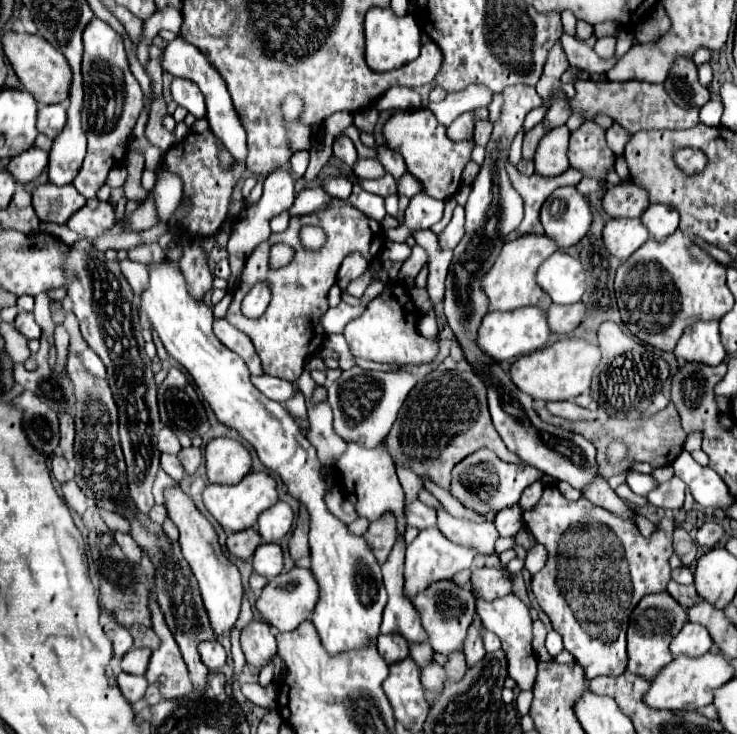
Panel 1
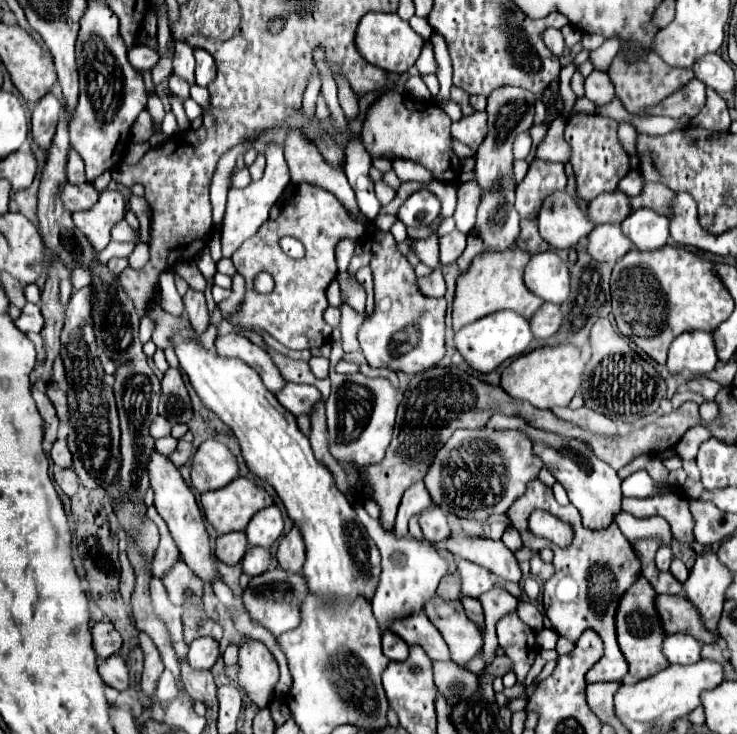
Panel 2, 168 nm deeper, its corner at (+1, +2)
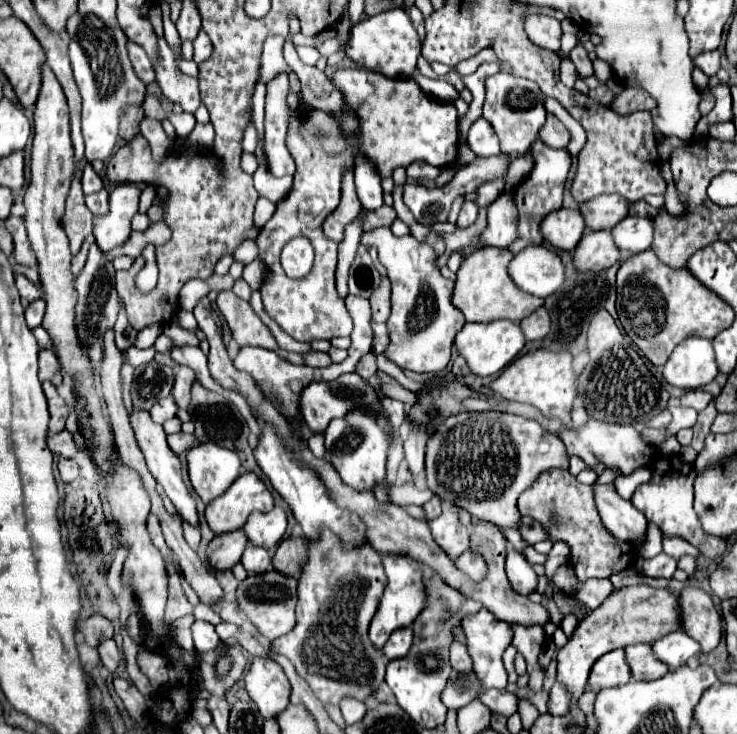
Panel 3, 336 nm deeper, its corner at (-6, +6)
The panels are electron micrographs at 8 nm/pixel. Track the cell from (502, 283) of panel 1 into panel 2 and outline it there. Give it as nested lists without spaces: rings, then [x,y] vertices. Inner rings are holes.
[[[512,245],[510,249],[500,251],[500,253],[496,251],[496,253],[480,255],[480,259],[476,259],[476,263],[472,263],[472,271],[466,271],[464,275],[458,277],[454,311],[452,311],[454,333],[458,333],[464,325],[468,325],[484,315],[496,313],[500,309],[510,309],[510,311],[516,311],[516,313],[524,315],[526,319],[530,319],[544,303],[544,299],[536,297],[524,285],[524,267],[528,265],[530,257],[532,255],[528,251],[522,251],[516,245]]]

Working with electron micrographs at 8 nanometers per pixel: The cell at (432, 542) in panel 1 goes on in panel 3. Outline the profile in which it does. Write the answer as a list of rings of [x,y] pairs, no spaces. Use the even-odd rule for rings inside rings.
[[[383,555],[383,565],[385,565],[385,573],[389,577],[389,583],[387,583],[387,589],[381,597],[379,611],[375,613],[371,627],[369,627],[369,639],[371,639],[371,643],[375,643],[375,649],[379,649],[379,651],[395,629],[407,627],[417,619],[417,615],[423,611],[423,603],[425,603],[421,565],[417,561],[409,561],[403,555]]]

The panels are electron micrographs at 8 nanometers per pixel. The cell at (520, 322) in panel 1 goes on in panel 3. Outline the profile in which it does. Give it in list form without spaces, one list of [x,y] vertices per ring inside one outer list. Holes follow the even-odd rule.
[[[497,319],[491,323],[465,323],[463,329],[455,335],[457,353],[467,361],[471,373],[481,377],[499,373],[507,363],[513,361],[513,357],[523,349],[523,345],[525,337],[519,331],[519,325],[507,319]]]

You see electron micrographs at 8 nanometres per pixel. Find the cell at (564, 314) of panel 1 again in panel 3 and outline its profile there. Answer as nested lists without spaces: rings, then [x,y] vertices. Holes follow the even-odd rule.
[[[539,307],[535,313],[521,319],[519,327],[521,327],[527,341],[543,339],[547,335],[547,331],[549,331],[549,313],[543,307]]]

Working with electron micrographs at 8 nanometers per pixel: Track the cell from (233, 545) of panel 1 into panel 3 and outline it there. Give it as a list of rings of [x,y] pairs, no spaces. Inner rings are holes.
[[[231,531],[231,533],[221,533],[215,535],[213,541],[207,545],[207,557],[209,557],[209,565],[213,569],[231,569],[235,563],[239,563],[245,547],[247,547],[247,539],[243,531]]]

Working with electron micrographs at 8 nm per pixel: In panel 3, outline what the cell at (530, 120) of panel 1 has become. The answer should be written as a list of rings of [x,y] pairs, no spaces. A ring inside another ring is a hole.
[[[505,177],[481,185],[481,187],[477,189],[477,193],[479,193],[479,197],[477,197],[477,205],[479,205],[479,207],[483,207],[483,205],[491,205],[491,203],[501,195],[503,187],[505,187]]]

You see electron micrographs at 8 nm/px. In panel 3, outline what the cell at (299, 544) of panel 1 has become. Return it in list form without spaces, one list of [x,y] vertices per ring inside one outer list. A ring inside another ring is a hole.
[[[289,537],[289,539],[281,541],[281,545],[277,547],[277,551],[273,555],[273,567],[281,575],[295,577],[295,575],[299,575],[305,557],[307,557],[305,539],[303,537]]]

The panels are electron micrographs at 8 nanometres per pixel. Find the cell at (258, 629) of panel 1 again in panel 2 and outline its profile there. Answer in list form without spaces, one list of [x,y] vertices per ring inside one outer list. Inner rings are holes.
[[[244,641],[240,645],[240,687],[246,689],[250,699],[262,709],[268,707],[268,699],[278,681],[278,665],[274,655],[262,641]]]

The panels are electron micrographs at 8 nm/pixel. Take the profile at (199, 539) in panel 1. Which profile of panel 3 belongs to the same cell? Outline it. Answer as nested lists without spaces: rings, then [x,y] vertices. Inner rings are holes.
[[[133,409],[131,415],[129,415],[129,421],[131,421],[131,427],[133,427],[133,435],[135,435],[135,441],[147,461],[147,467],[151,471],[151,475],[155,477],[155,481],[165,489],[167,497],[173,501],[173,505],[177,507],[179,515],[183,515],[189,523],[199,523],[197,519],[197,509],[195,509],[195,499],[191,495],[191,491],[185,487],[183,479],[181,479],[181,463],[177,459],[177,455],[169,449],[167,441],[165,441],[165,431],[159,423],[155,423],[149,415],[149,411],[143,411],[143,409]]]

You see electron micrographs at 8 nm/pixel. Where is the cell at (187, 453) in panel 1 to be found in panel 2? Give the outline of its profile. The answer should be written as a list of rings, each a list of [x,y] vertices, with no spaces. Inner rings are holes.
[[[178,441],[178,447],[176,447],[176,451],[174,451],[174,455],[172,455],[172,463],[176,465],[176,467],[182,467],[182,465],[186,465],[188,463],[188,459],[192,457],[192,453],[194,453],[194,447],[192,447],[192,443],[188,443],[188,441]]]

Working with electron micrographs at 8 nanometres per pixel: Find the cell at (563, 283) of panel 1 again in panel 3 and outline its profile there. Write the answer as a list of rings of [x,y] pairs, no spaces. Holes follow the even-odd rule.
[[[539,245],[525,247],[513,255],[509,277],[521,291],[535,297],[547,297],[563,285],[565,269],[555,251]]]

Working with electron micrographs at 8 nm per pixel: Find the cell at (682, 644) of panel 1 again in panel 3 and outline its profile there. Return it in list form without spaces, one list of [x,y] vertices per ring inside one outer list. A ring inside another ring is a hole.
[[[673,631],[651,643],[653,655],[663,661],[667,667],[683,667],[691,657],[699,655],[699,643],[683,631]]]

